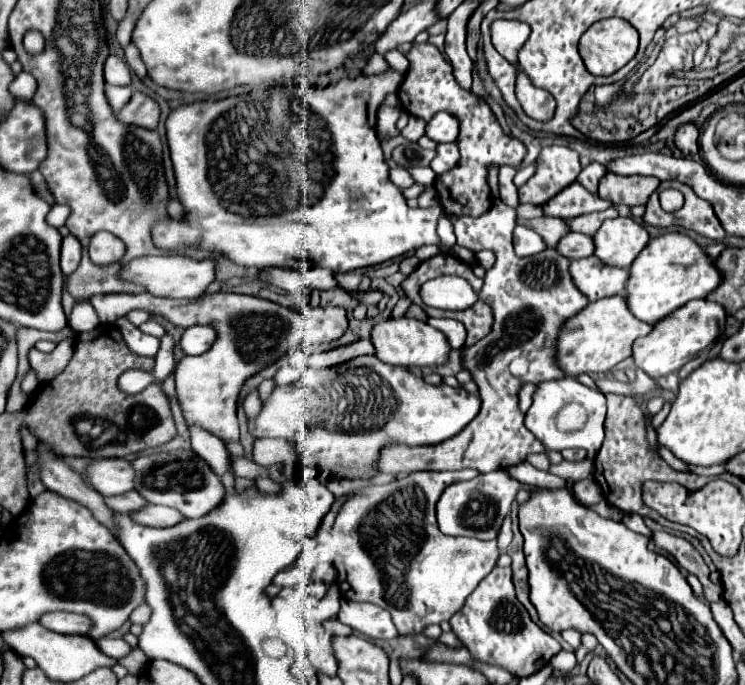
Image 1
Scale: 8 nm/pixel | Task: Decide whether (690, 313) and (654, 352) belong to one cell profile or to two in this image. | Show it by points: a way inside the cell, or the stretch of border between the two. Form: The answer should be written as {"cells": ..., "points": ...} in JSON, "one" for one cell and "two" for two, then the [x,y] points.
{"cells":"one","points":[[678,334]]}

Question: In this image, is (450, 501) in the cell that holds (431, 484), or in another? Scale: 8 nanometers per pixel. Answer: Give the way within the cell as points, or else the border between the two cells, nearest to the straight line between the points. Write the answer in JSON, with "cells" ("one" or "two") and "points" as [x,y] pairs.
{"cells":"two","points":[[479,474],[473,479],[452,483],[449,487],[446,487],[437,504],[437,522],[440,531],[446,535],[489,540]]}

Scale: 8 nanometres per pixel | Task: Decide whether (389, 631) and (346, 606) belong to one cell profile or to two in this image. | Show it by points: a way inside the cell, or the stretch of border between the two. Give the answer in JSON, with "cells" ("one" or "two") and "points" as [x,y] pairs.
{"cells":"one","points":[[384,623],[347,609]]}

